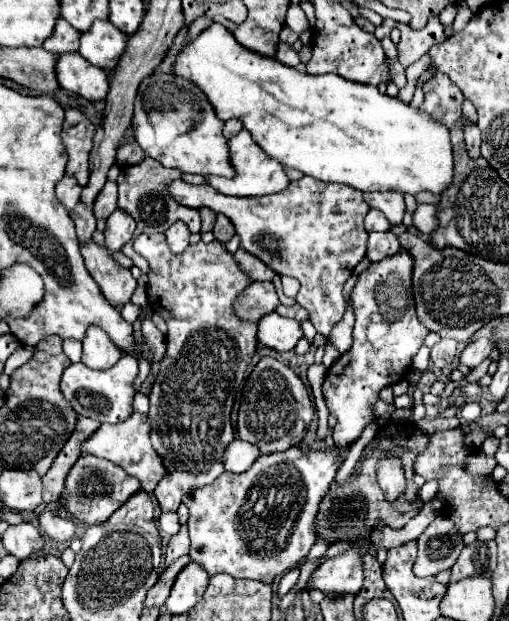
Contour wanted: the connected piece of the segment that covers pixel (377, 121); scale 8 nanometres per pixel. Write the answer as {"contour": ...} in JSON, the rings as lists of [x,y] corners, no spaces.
{"contour":[[[211,24],[195,40],[185,44],[175,58],[173,74],[191,80],[213,104],[217,118],[223,122],[229,118],[239,118],[243,128],[251,132],[251,138],[267,156],[321,182],[341,182],[369,192],[397,190],[413,196],[421,190],[441,194],[451,184],[453,148],[449,130],[443,124],[437,124],[425,116],[425,112],[413,110],[399,98],[381,94],[375,86],[357,84],[337,74],[313,76],[285,66],[277,58],[251,52],[249,48],[241,46],[233,38],[233,32],[223,24]]]}

